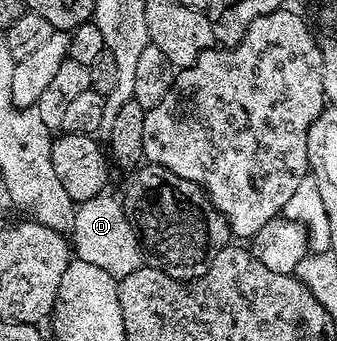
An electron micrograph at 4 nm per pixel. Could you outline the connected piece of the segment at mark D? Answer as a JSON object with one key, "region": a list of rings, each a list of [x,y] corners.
{"region":[[[98,194],[77,206],[74,229],[70,237],[79,260],[104,267],[115,278],[121,279],[143,264],[144,247],[137,229],[126,214],[123,202],[108,194]]]}

